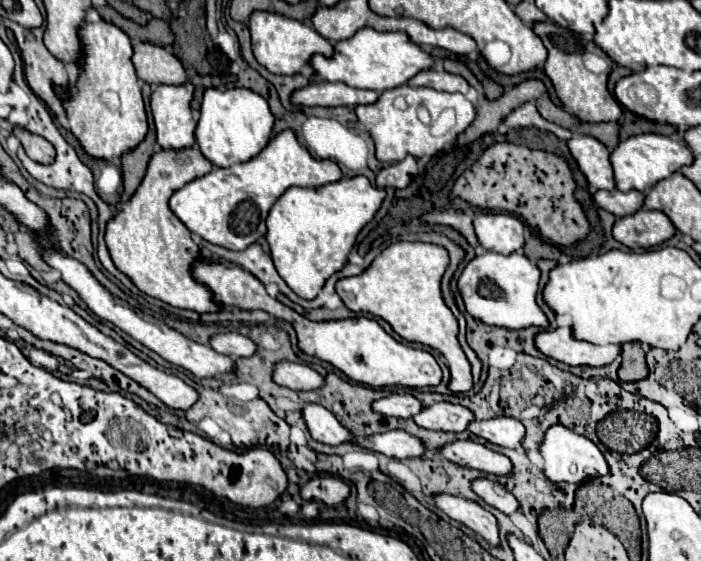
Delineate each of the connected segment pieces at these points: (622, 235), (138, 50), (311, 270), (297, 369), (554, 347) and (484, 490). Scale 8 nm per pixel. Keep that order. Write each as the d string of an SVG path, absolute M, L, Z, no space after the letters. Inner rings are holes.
M642 208L636 214L618 218L612 234L620 244L632 250L648 250L670 240L676 234L676 228L664 212Z
M138 42L134 46L132 58L138 78L146 84L174 84L180 86L186 82L186 70L180 60L164 50L162 46L154 46L148 42Z
M366 176L342 178L322 188L288 188L272 206L266 220L268 246L282 280L304 300L314 300L326 280L344 268L360 230L374 218L384 202L384 188L376 188Z
M282 360L274 364L272 380L292 390L316 390L324 384L324 378L316 370L312 370L306 364L298 364L290 360Z
M558 316L562 320L556 330L546 330L536 336L536 348L546 356L568 366L606 366L614 362L622 348L618 344L598 346L572 336L572 320L568 316Z
M476 478L472 480L472 490L490 506L498 508L504 514L514 514L518 510L518 500L498 482L488 478Z

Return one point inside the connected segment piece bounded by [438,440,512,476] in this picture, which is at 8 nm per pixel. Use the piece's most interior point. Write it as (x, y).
(464, 452)

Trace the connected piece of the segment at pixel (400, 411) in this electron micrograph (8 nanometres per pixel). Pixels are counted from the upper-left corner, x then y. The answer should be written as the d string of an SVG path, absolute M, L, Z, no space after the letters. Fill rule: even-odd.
M394 389L390 396L372 402L374 412L382 416L396 416L396 418L412 418L416 412L420 412L420 408L422 404L412 394L398 394Z

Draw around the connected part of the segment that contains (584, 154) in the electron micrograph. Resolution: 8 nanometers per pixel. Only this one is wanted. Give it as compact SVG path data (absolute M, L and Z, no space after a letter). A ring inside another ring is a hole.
M574 134L568 142L574 160L578 162L582 174L588 178L590 186L596 190L614 190L614 172L610 164L610 150L596 138Z

